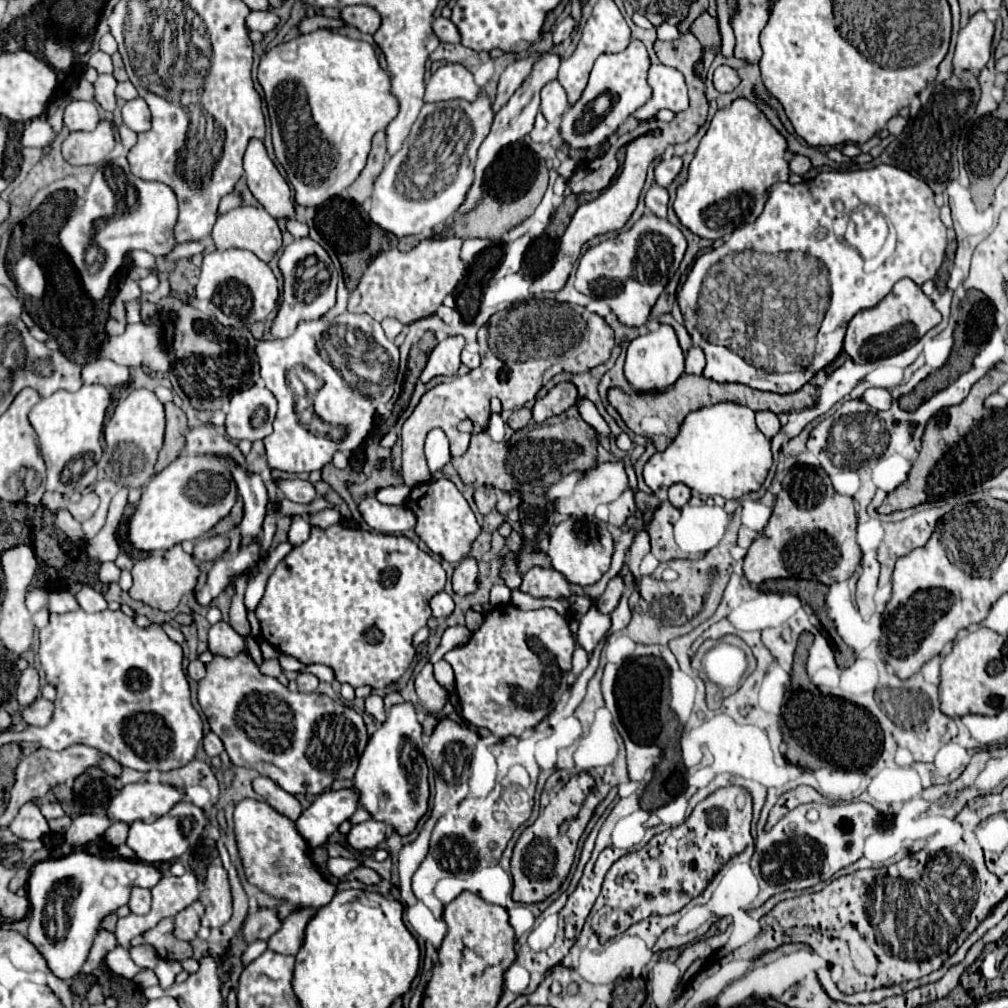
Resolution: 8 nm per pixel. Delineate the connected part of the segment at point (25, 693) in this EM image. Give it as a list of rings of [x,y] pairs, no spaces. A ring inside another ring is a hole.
[[[27,667],[17,685],[17,701],[21,707],[31,705],[39,695],[39,673],[35,667]]]

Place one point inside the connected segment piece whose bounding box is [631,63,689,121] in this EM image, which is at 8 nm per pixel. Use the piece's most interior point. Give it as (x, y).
(669, 90)

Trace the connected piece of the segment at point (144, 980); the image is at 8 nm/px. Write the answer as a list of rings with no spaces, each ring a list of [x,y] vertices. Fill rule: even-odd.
[[[143,969],[139,975],[135,975],[133,979],[139,987],[151,987],[151,985],[157,985],[157,975],[151,971],[151,969]]]

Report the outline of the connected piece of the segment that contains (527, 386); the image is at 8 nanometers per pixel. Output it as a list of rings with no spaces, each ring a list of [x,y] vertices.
[[[529,299],[491,315],[487,343],[489,351],[483,355],[483,361],[477,369],[429,389],[421,397],[411,417],[403,423],[401,441],[405,485],[417,487],[431,479],[423,453],[423,443],[431,429],[443,429],[451,445],[451,455],[459,457],[467,451],[471,433],[459,433],[457,425],[469,419],[473,423],[473,433],[485,431],[491,415],[491,397],[499,397],[503,409],[519,409],[527,401],[535,399],[537,391],[557,373],[583,373],[599,363],[605,363],[615,345],[613,329],[603,317],[589,313],[585,307],[557,303],[551,299]]]

